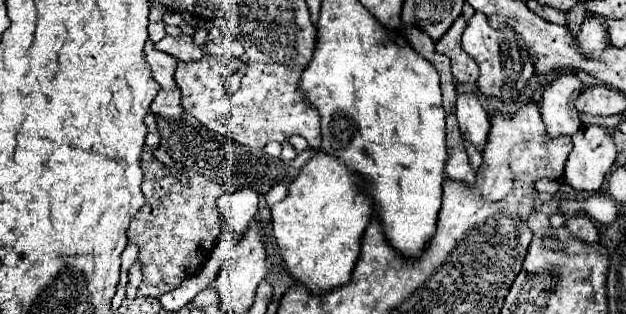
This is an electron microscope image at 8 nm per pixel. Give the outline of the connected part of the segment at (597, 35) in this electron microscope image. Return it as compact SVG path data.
M583 21L581 33L575 35L577 49L585 57L599 57L605 51L605 29L597 25L597 21Z

